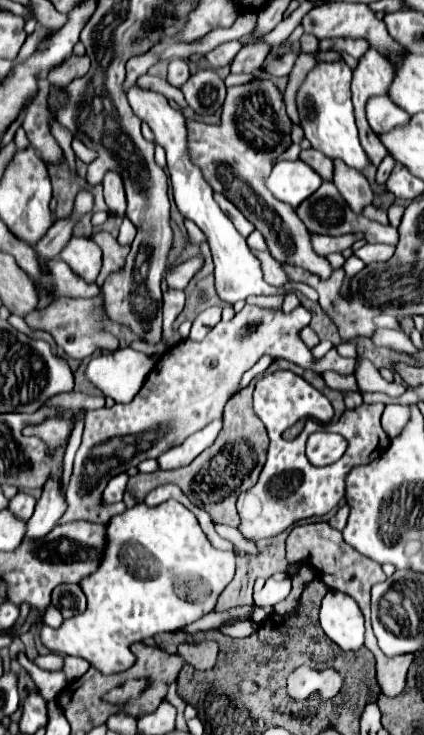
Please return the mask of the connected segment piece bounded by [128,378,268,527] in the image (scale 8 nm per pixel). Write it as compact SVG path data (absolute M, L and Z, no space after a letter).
M256 379L242 391L230 397L224 407L224 427L214 441L212 447L202 451L188 467L172 469L172 471L154 471L154 473L138 473L128 481L128 493L142 503L144 497L162 483L176 483L192 501L208 503L208 513L212 515L214 523L240 527L240 517L236 511L236 499L242 491L252 489L260 477L260 471L266 461L268 451L268 433L260 417L254 413L252 407L252 391Z

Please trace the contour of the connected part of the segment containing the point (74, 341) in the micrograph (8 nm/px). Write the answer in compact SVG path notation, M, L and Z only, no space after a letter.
M102 293L92 299L68 299L68 297L54 299L44 311L26 317L26 323L30 327L52 333L58 347L72 359L90 357L98 349L102 351L116 349L116 339L112 333L106 331L106 321L108 321L108 313L106 313L106 303Z

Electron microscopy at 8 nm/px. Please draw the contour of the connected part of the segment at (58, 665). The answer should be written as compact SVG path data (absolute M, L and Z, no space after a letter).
M50 653L46 657L36 657L34 663L42 669L48 669L48 671L62 671L64 669L64 657L58 653Z

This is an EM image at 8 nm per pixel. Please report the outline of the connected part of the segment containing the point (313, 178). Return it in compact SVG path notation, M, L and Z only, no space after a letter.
M300 159L278 161L266 177L266 187L274 193L274 197L292 205L294 209L304 199L308 199L320 185L320 175L316 175L316 171Z

